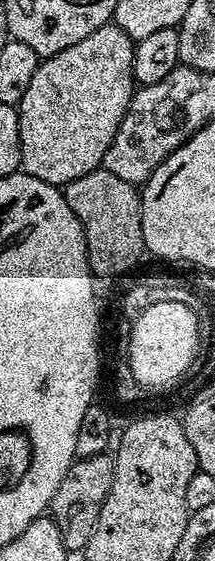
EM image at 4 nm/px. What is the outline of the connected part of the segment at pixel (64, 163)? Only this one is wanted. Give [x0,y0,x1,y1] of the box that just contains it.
[17,24,135,188]

